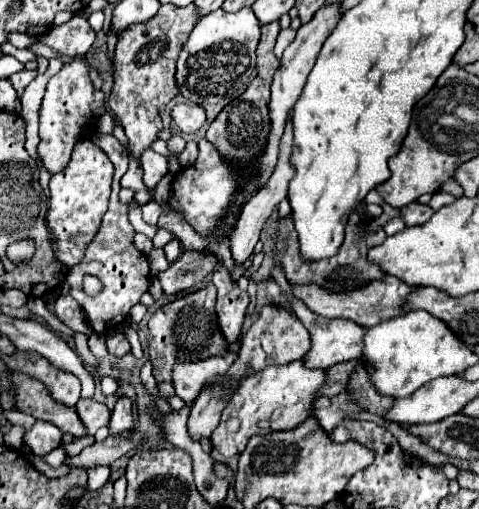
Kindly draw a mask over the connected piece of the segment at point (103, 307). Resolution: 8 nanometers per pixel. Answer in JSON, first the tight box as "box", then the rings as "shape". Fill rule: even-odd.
{"box":[66,134,148,334],"shape":[[[94,134],[94,144],[98,144],[106,156],[110,158],[110,162],[114,164],[114,180],[112,180],[112,194],[110,194],[110,206],[102,218],[100,230],[96,232],[94,240],[90,242],[90,246],[86,248],[86,254],[82,258],[80,264],[72,266],[66,282],[70,284],[70,296],[82,306],[82,310],[86,312],[92,328],[98,334],[110,334],[110,330],[116,330],[122,322],[124,322],[124,312],[126,318],[130,314],[130,308],[140,300],[140,296],[146,292],[148,288],[148,258],[146,254],[142,254],[136,246],[134,246],[134,228],[128,222],[128,210],[126,206],[120,204],[118,200],[118,192],[120,192],[120,178],[124,176],[126,168],[128,168],[128,154],[124,152],[122,144],[110,134]],[[90,274],[100,278],[102,282],[102,292],[96,296],[86,296],[82,290],[82,278]]]}

